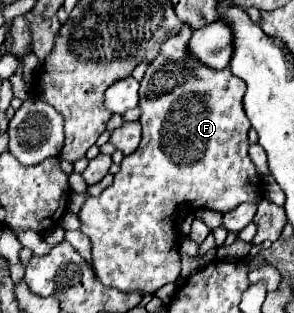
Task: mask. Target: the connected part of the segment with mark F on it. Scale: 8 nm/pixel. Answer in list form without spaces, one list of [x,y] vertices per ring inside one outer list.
[[[186,24],[180,34],[168,38],[158,58],[148,66],[140,82],[140,124],[142,142],[138,150],[124,156],[120,172],[114,176],[112,186],[108,186],[100,198],[88,198],[84,208],[78,212],[82,226],[80,230],[92,242],[92,266],[98,280],[104,286],[118,288],[122,292],[140,290],[142,294],[152,294],[164,284],[176,282],[180,276],[179,240],[176,222],[180,212],[196,212],[196,208],[210,208],[216,212],[228,212],[242,202],[258,204],[264,198],[262,176],[258,174],[254,162],[248,158],[248,128],[250,122],[242,108],[244,82],[228,68],[212,70],[200,64],[186,52],[190,40],[190,26]]]

